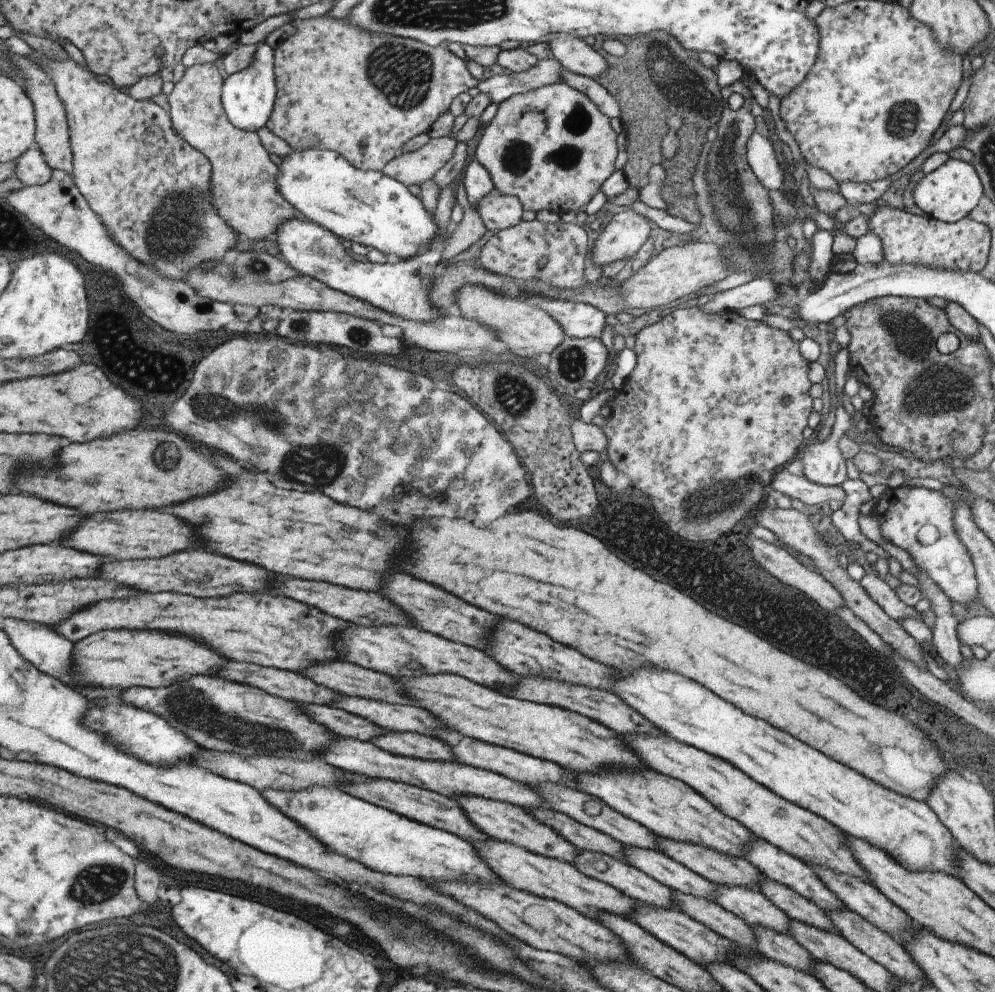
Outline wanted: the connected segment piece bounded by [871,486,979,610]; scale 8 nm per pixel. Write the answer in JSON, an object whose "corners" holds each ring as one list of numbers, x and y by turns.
{"corners":[[899,486,885,490,875,501,871,516,881,530,881,536,889,540,917,562,921,570,945,592,949,601,959,610,973,601,979,601,977,580,967,550,953,532,953,506,951,500,939,491,925,488]]}

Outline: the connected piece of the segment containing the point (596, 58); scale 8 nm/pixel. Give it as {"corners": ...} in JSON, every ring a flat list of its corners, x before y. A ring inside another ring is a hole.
{"corners":[[564,33,554,35,555,38,547,42,548,48,555,60,568,72,593,79,607,71,601,53,597,53,581,38]]}

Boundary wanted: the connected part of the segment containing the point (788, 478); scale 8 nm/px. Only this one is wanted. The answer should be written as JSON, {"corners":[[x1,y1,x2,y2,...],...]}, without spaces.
{"corners":[[781,470,772,477,769,484,771,493,797,499,806,505,821,504,830,500,845,502,845,492,841,486,822,486,806,480,803,476,789,474]]}

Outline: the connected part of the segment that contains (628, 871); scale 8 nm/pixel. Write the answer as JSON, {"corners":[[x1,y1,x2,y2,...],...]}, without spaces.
{"corners":[[581,848,576,849,577,854,575,854,575,859,571,862,571,865,584,876,599,880,599,882,619,890,633,901,651,904,653,908,675,908,673,894,667,886,656,882,653,878,646,876,643,872,627,865,625,862,615,860,613,856,607,856,607,854,601,852,589,852,589,850,581,850]]}

